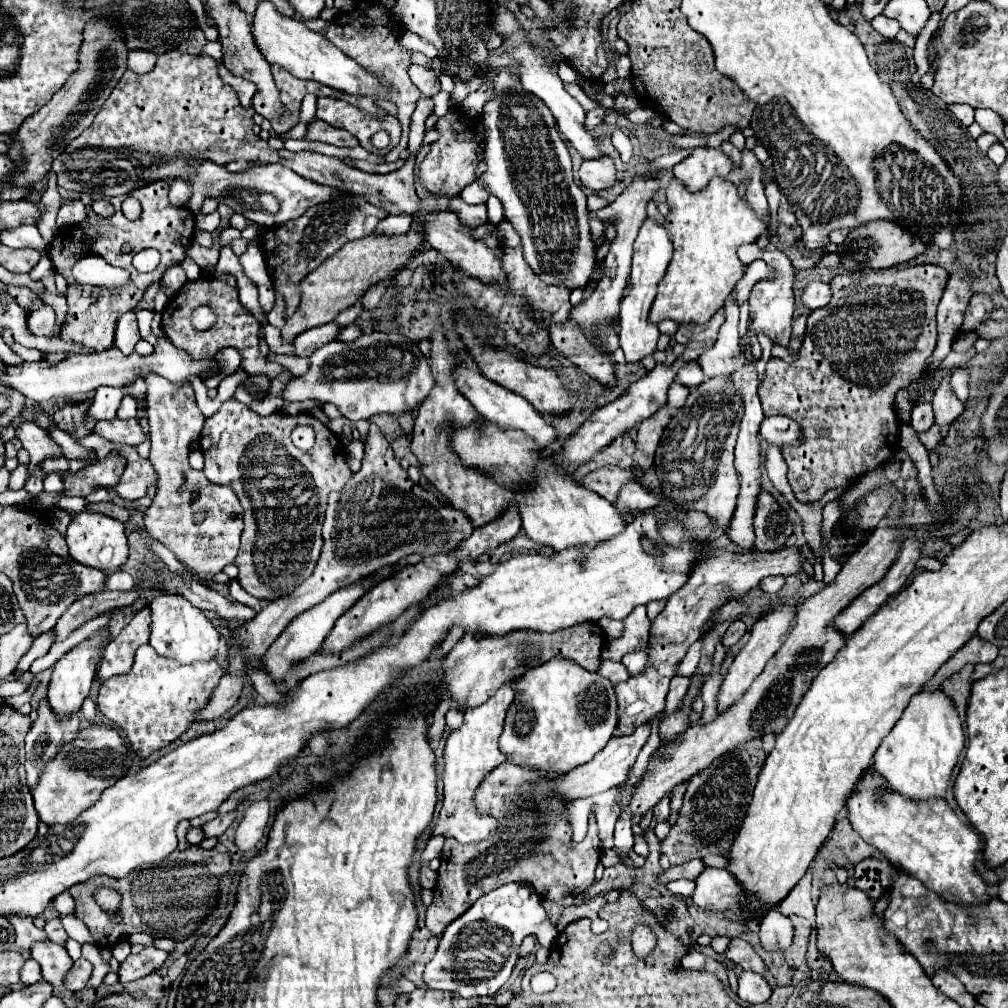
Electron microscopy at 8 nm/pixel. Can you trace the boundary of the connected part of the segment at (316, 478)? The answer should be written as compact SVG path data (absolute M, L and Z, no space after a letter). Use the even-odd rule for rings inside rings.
M233 398L227 400L215 416L205 420L201 432L201 450L205 456L203 472L213 484L231 486L245 508L241 550L233 564L239 568L239 584L251 596L261 600L289 596L303 580L313 574L323 546L321 520L325 516L327 494L333 492L333 488L343 488L351 476L339 444L341 440L325 424L309 414L271 414L263 418ZM299 424L313 426L317 434L315 446L307 452L295 448L291 442L291 430ZM293 460L311 460L313 464L303 466L303 472L299 472ZM287 488L303 490L291 492L287 498Z

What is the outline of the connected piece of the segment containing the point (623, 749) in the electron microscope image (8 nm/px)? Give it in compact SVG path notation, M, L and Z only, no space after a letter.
M641 724L641 726L635 728L635 732L631 736L609 740L609 744L601 752L597 752L597 756L591 762L575 768L575 770L571 770L563 776L557 776L557 780L555 780L557 790L563 794L565 800L577 800L577 798L589 798L589 796L601 794L609 788L615 788L615 786L623 784L629 778L629 770L635 764L637 754L645 746L649 734L651 734L651 724Z

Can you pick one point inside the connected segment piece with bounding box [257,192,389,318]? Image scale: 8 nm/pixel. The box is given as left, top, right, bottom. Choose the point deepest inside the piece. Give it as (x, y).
(292, 251)

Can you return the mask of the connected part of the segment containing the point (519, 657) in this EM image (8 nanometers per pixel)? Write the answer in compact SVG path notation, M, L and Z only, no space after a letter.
M577 624L573 628L557 630L551 634L541 632L509 632L509 636L463 636L453 650L447 654L447 692L451 700L459 700L461 704L473 708L487 702L501 684L509 680L521 678L527 670L549 662L555 656L565 656L575 660L589 672L597 672L601 664L601 648L605 644L603 628L593 624Z

